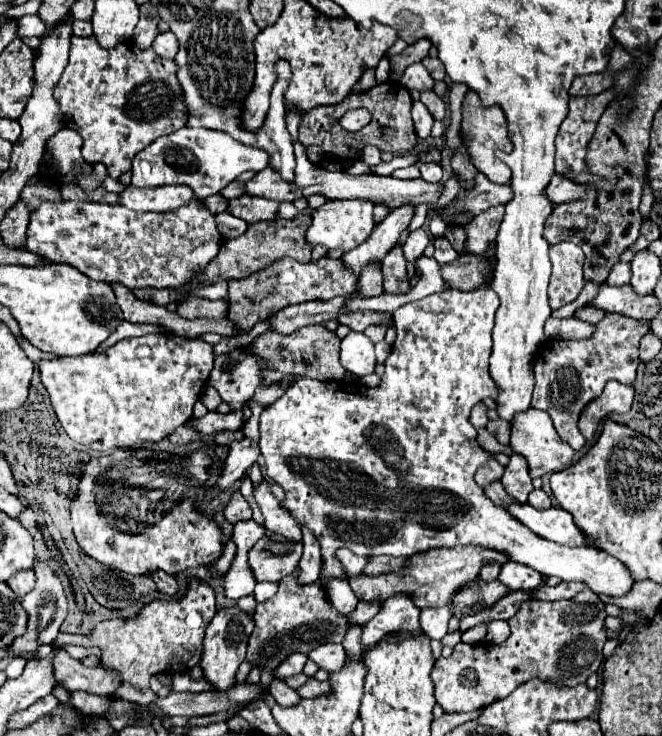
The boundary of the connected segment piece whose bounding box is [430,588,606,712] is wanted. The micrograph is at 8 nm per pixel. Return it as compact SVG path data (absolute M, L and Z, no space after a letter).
M584 588L570 600L542 602L526 600L514 618L508 620L512 634L504 644L456 644L448 658L436 660L430 676L436 702L446 712L472 712L506 698L516 686L538 678L558 688L584 684L600 668L600 652L606 642L602 600Z

